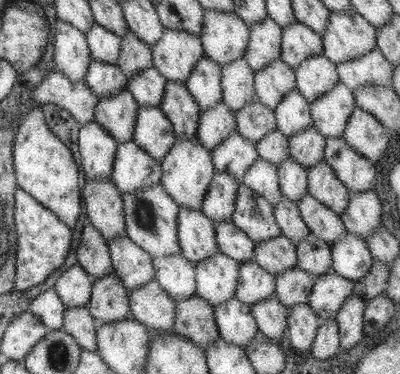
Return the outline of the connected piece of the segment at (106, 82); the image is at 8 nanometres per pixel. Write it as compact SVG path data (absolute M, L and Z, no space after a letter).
M91 59L88 65L85 80L98 98L116 95L128 83L126 75L117 63L104 63L94 59Z

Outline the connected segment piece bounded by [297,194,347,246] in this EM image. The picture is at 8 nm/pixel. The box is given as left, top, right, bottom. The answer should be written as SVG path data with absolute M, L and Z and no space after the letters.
M304 195L304 197L298 199L297 205L310 232L324 240L328 245L334 245L336 239L346 235L347 230L341 216L320 203L312 195Z

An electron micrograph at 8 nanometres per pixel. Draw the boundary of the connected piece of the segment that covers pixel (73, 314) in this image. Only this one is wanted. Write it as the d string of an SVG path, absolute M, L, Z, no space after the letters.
M84 305L66 309L62 330L70 334L83 350L97 352L98 325L89 308Z

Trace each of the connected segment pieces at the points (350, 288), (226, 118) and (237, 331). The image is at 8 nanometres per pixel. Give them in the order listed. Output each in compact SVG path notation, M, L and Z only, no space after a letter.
M334 272L322 273L315 277L309 305L326 321L334 320L342 303L354 292L354 287L354 281L342 278Z
M224 101L200 111L196 138L208 151L212 152L212 149L228 139L228 135L234 131L237 131L236 116Z
M238 297L213 306L219 336L225 342L247 348L254 340L260 338L251 305Z

